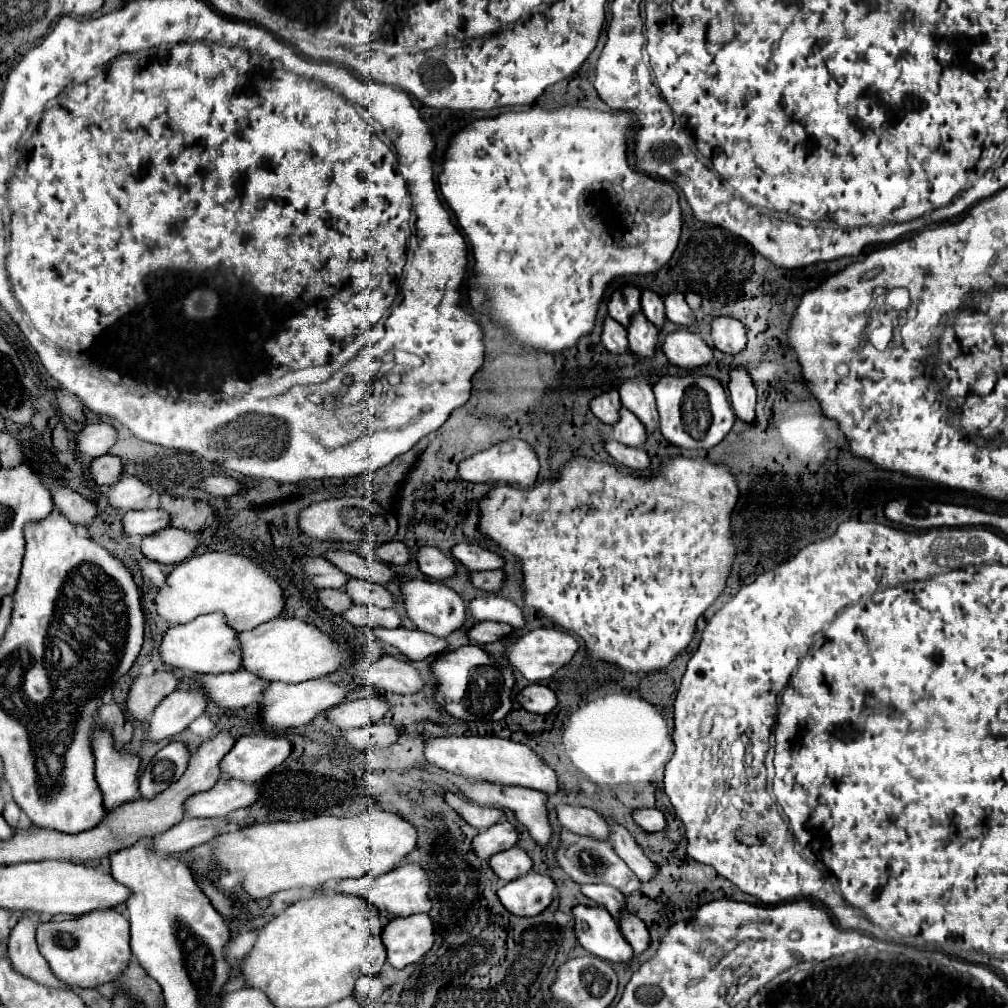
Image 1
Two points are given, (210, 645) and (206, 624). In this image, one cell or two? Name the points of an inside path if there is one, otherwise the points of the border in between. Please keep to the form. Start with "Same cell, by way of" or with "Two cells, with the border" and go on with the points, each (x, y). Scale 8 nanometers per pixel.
Same cell, by way of (212, 632)

